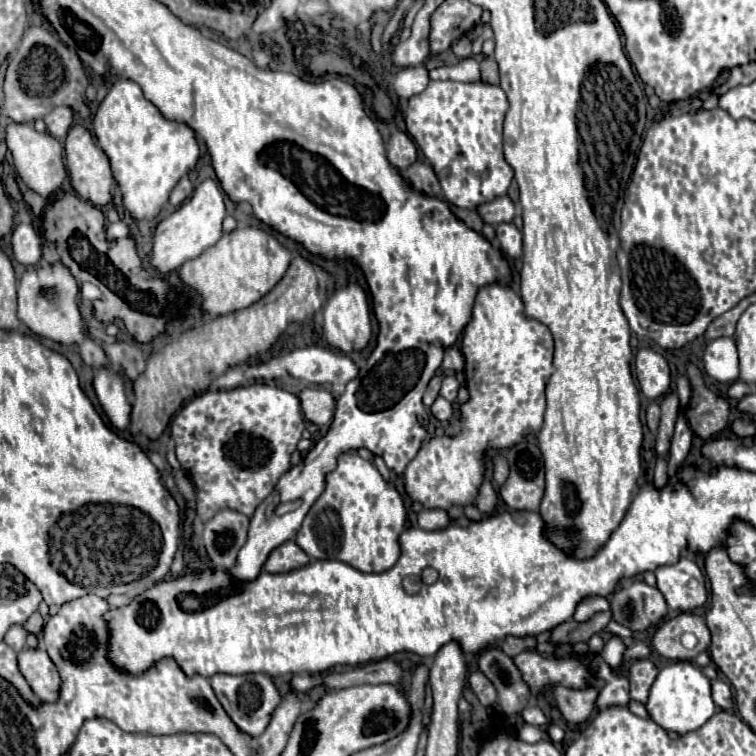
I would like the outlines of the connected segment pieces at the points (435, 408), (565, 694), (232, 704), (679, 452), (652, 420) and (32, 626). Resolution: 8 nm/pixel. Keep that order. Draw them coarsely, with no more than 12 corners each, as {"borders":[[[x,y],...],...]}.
{"borders":[[[439,396],[431,406],[437,420],[445,422],[453,416],[449,400]],[[603,680],[593,690],[557,686],[555,702],[563,720],[585,724],[593,714]],[[267,674],[209,682],[241,732],[257,738],[281,704]],[[683,416],[671,440],[669,474],[687,458],[691,428]],[[659,404],[647,406],[647,426],[653,434],[659,426]],[[35,612],[27,622],[25,630],[41,634],[43,616]]]}

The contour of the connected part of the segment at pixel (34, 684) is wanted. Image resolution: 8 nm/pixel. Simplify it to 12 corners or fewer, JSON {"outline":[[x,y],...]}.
{"outline":[[23,648],[19,670],[43,702],[55,702],[59,672],[43,648]]}

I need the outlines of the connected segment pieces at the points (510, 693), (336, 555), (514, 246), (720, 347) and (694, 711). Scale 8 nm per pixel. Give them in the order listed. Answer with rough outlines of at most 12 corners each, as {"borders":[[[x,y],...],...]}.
{"borders":[[[499,648],[479,656],[505,714],[529,706],[529,688],[513,660]],[[343,452],[295,542],[385,572],[407,510],[370,460]],[[515,224],[495,230],[503,254],[521,258],[521,232]],[[733,338],[705,346],[705,372],[717,382],[739,380]],[[697,664],[659,672],[647,710],[667,732],[697,730],[715,714]]]}

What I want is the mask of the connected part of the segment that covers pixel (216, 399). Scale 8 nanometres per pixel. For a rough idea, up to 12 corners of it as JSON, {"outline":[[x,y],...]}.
{"outline":[[207,390],[171,422],[197,514],[251,518],[293,468],[299,398]]}

